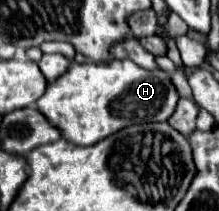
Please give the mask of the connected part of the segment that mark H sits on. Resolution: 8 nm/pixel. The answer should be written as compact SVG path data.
M123 58L105 64L73 64L63 76L47 86L43 98L37 100L37 106L61 128L65 140L79 146L91 146L131 124L167 122L175 112L177 100L179 92L165 70L145 70L133 60Z

